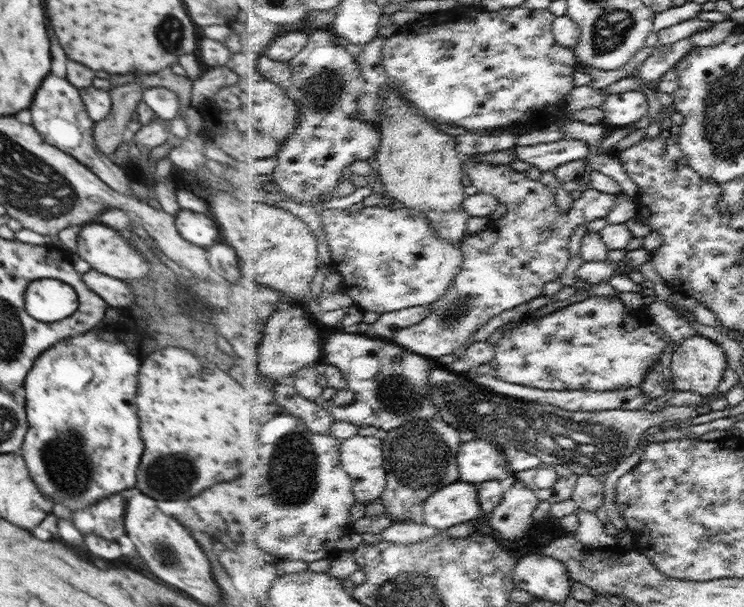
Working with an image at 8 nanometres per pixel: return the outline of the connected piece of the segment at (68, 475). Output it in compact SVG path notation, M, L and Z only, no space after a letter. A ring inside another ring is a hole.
M90 330L76 338L62 340L34 361L21 394L27 412L28 430L20 454L39 491L56 504L80 510L116 492L135 488L136 470L144 450L134 402L138 390L138 366L140 360L132 358L126 345L104 330Z

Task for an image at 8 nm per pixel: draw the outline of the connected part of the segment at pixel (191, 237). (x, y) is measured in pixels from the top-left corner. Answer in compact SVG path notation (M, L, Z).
M180 209L175 216L175 227L184 240L200 248L222 241L217 223L205 214Z

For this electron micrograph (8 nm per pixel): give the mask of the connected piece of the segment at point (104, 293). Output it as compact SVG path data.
M94 269L81 274L81 277L86 286L103 298L110 307L123 308L135 302L133 290L119 278L112 278Z

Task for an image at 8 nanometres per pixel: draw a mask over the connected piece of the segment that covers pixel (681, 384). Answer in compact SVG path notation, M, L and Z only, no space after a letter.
M694 335L678 344L672 357L672 372L674 388L677 391L697 393L702 397L709 397L716 393L722 373L728 367L726 355L716 341L702 335Z

